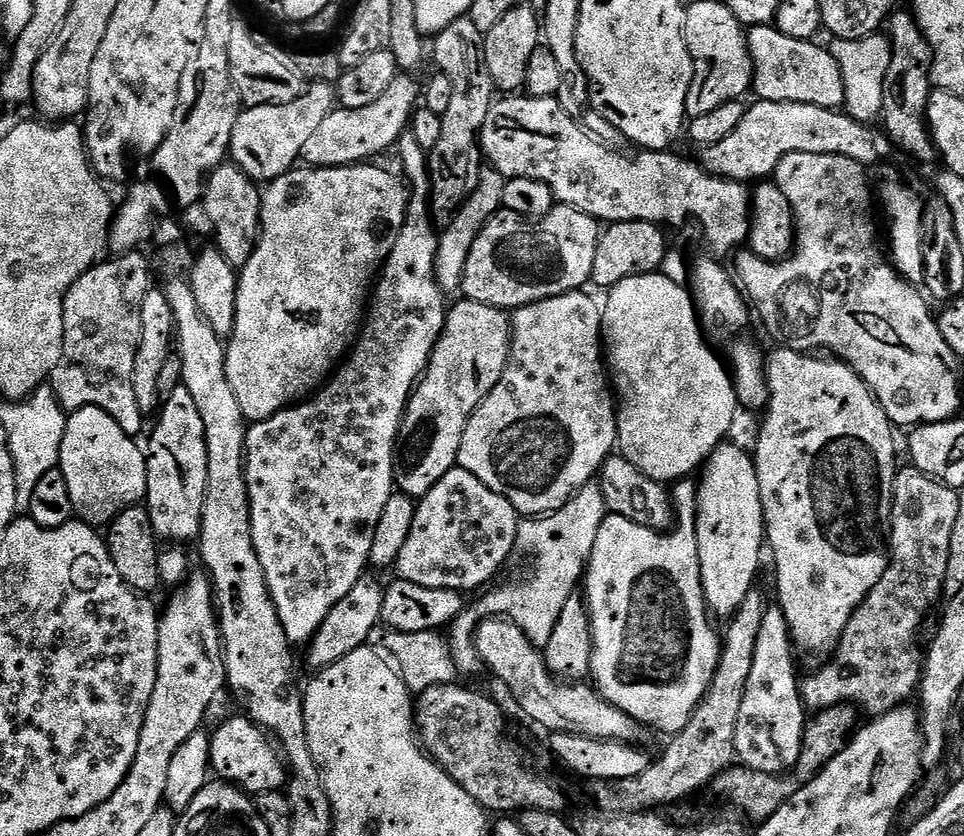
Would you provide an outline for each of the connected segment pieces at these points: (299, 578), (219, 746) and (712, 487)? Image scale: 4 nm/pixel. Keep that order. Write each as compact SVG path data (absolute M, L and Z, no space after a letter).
M405 130L400 136L394 152L395 155L400 155L401 169L399 168L399 171L410 189L406 218L402 222L402 230L398 230L394 250L390 250L390 254L384 259L378 273L374 291L370 296L370 303L366 308L366 319L363 321L346 359L335 369L331 379L311 398L286 407L281 412L275 412L268 420L255 421L249 427L248 438L244 443L244 473L246 474L246 486L250 498L250 520L252 522L254 548L258 554L258 560L262 562L262 568L266 574L266 584L272 595L272 601L278 610L282 630L286 630L286 638L294 646L300 646L300 644L304 646L311 641L312 635L320 629L322 622L326 622L326 614L330 614L330 610L334 610L336 603L342 598L346 598L346 594L350 594L354 582L358 582L358 578L365 575L366 569L369 567L370 546L374 542L374 530L378 530L378 518L382 518L382 510L394 491L394 465L398 455L400 423L404 417L408 399L412 397L412 389L415 388L416 381L424 375L424 368L428 365L434 346L444 329L446 315L444 299L446 299L446 293L439 282L436 281L436 271L434 270L440 237L438 235L438 224L432 218L430 207L432 179L428 177L428 152L422 146L418 146L418 141L414 139L414 134L410 130Z
M247 715L232 716L224 720L210 736L211 771L221 781L234 784L249 794L278 792L287 785L287 765L273 737Z
M731 442L720 444L709 453L699 473L696 490L696 537L698 562L702 570L702 590L709 613L716 618L731 618L738 610L742 598L746 598L748 591L757 583L756 571L760 568L760 551L765 551L766 548L766 525L762 498L758 490L756 462L749 453L747 456L738 445Z

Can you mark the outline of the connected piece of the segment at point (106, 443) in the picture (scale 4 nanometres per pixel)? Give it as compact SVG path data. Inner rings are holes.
M86 406L71 413L66 422L66 430L62 434L60 447L59 469L66 478L66 486L70 486L70 502L72 511L84 523L93 526L107 526L113 518L122 514L135 504L144 504L148 494L148 458L143 447L136 445L137 441L106 414L98 406Z

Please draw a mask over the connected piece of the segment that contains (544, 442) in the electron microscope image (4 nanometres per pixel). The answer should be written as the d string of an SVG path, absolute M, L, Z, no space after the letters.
M567 292L511 313L506 370L498 386L474 410L462 434L457 465L490 486L494 494L502 494L524 518L557 512L579 488L593 483L599 468L617 447L616 404L602 351L602 308L586 293Z

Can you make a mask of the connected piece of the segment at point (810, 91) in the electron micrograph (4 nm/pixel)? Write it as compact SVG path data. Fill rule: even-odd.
M772 24L749 28L746 32L748 54L752 59L752 88L761 100L770 102L802 102L823 108L844 108L844 79L838 62L827 47L819 48L819 43L798 38L786 38Z

